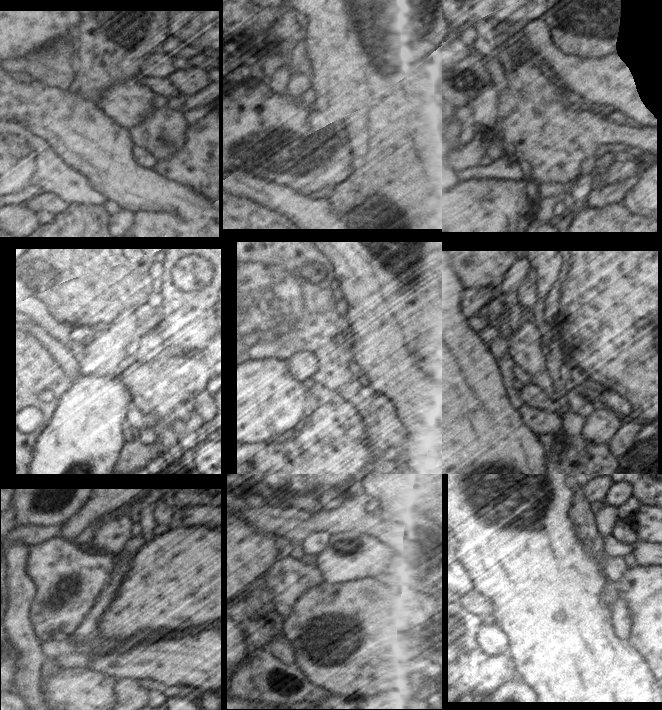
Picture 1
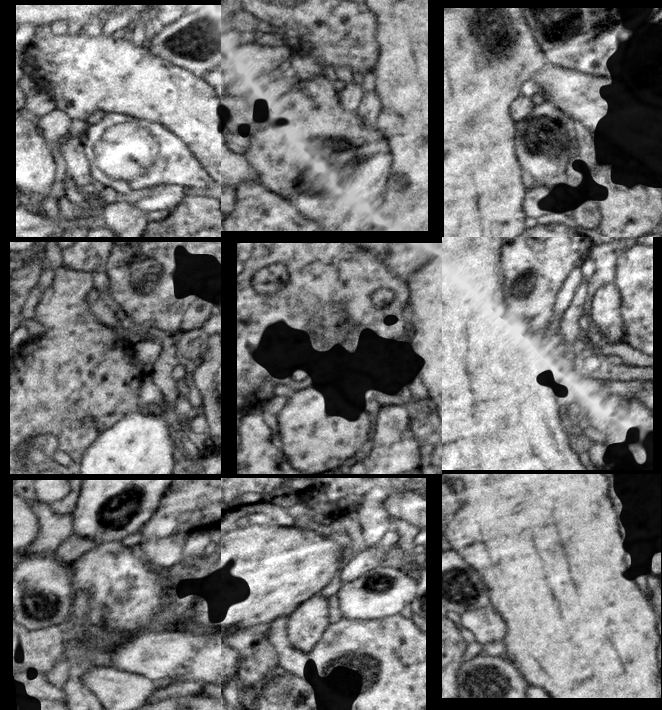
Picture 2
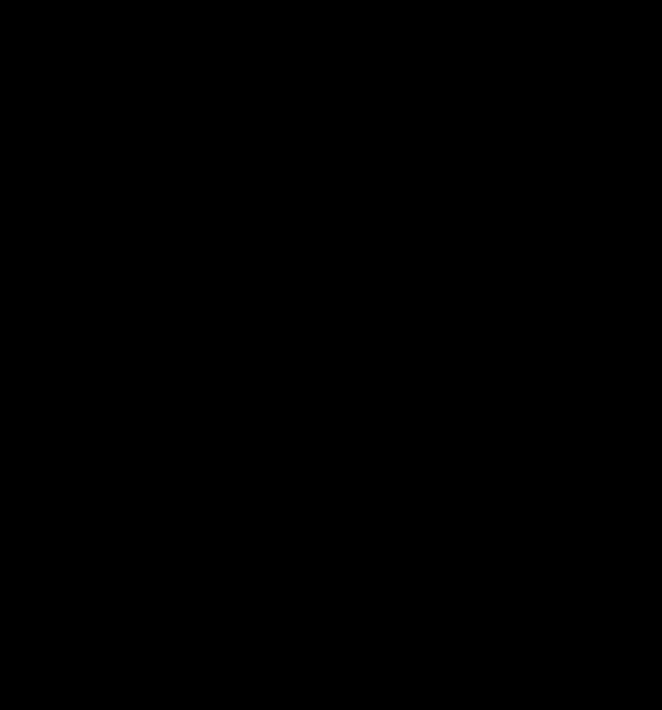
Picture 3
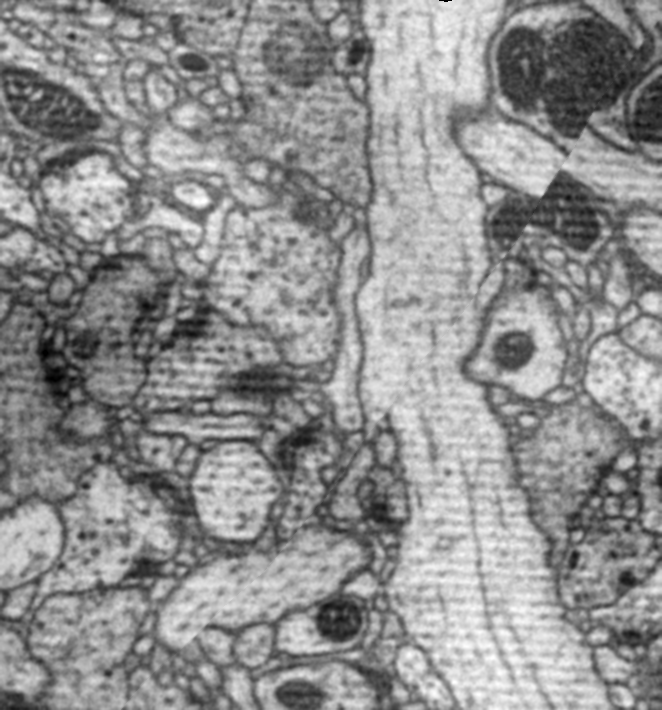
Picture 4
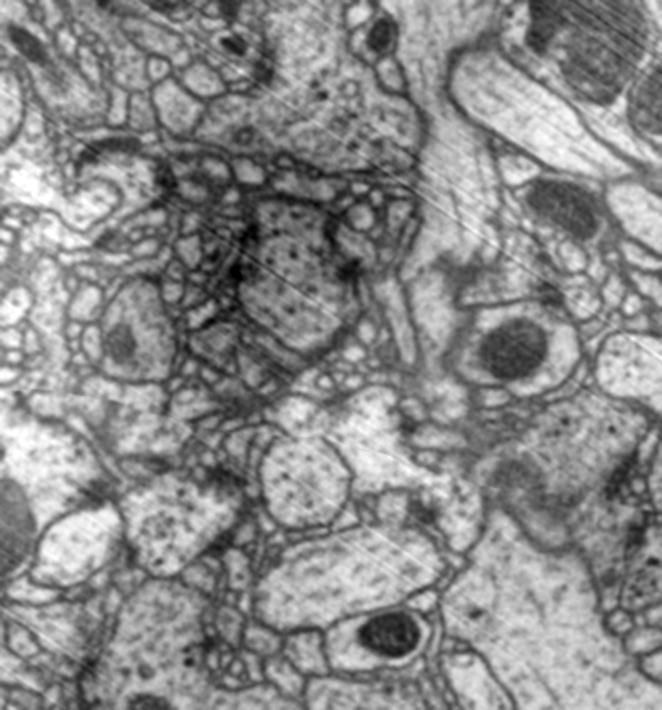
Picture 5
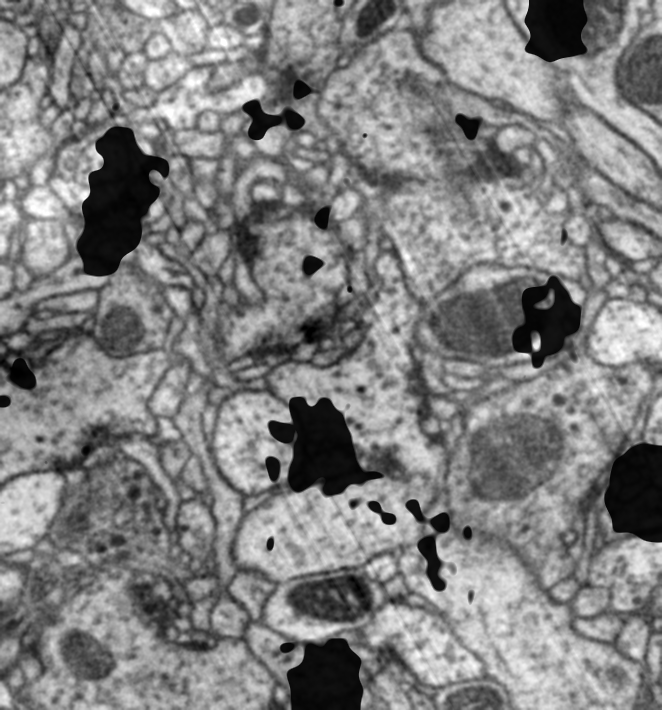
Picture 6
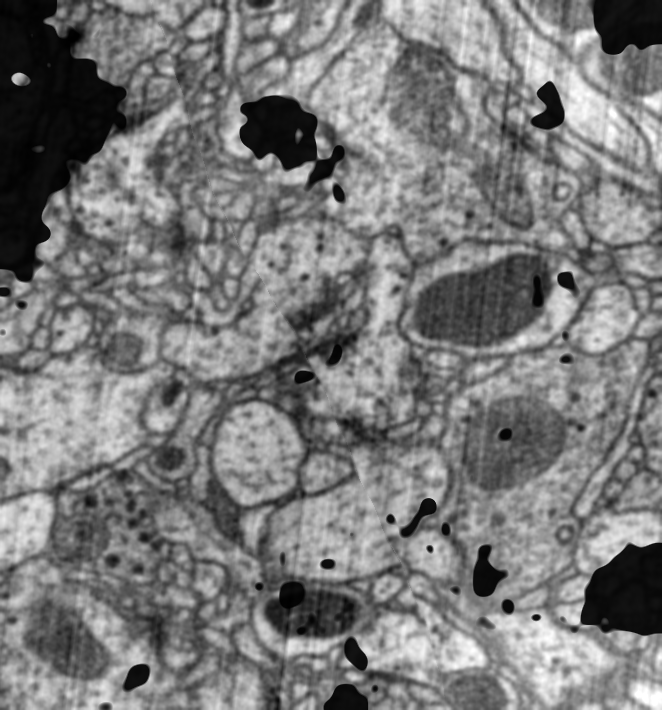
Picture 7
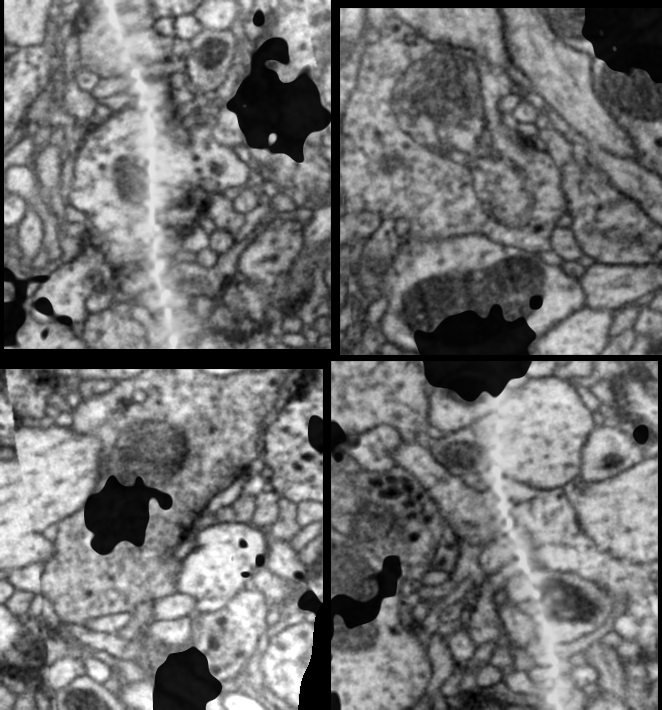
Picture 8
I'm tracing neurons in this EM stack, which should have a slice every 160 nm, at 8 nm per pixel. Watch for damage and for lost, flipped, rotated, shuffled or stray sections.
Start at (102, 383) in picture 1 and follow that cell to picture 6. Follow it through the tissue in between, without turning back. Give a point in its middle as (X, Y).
(22, 515)

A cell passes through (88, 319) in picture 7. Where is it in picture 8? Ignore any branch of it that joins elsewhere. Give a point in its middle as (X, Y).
(130, 180)

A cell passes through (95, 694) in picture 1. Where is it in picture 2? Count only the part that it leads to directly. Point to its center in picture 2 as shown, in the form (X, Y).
(122, 691)

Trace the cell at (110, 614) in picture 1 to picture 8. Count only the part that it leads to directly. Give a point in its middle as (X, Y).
(17, 511)

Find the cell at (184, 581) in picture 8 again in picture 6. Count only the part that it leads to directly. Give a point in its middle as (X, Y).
(628, 567)

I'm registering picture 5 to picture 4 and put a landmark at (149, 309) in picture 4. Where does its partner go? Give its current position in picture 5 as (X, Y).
(180, 290)

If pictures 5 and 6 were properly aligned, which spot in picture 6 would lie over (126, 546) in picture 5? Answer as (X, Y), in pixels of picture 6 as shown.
(83, 507)

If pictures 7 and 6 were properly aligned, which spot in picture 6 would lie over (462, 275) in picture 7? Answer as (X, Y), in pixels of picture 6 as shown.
(467, 288)

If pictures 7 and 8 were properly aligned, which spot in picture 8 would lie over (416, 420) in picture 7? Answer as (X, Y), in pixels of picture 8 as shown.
(47, 422)

